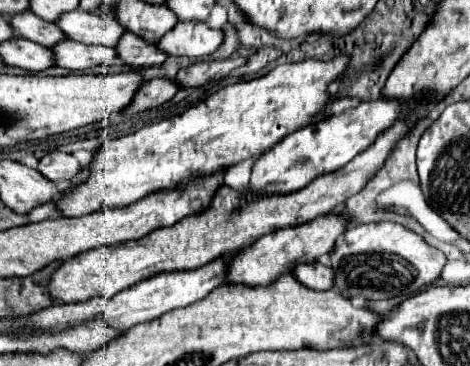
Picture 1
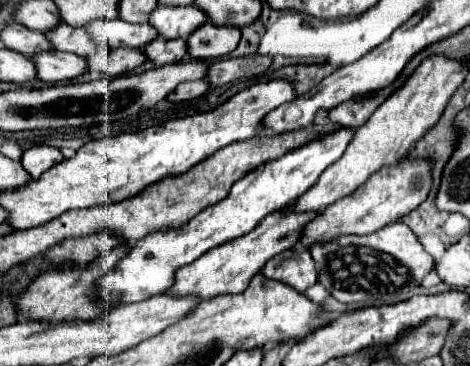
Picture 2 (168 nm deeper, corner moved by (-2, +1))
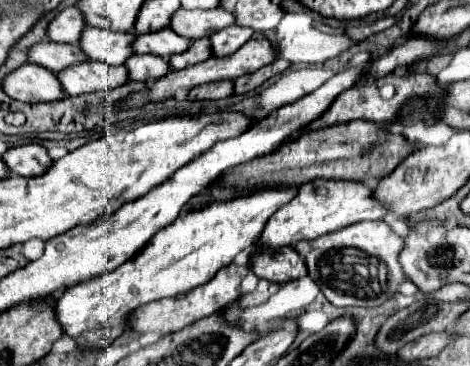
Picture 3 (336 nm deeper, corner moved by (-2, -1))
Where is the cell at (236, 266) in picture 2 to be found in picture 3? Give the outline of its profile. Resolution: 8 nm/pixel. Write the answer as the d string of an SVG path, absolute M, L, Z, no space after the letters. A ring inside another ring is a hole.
M313 179L309 183L303 183L299 187L297 197L269 217L263 233L253 245L251 255L255 251L275 251L279 247L295 245L303 239L315 239L359 221L383 219L383 215L385 215L385 209L375 199L371 199L371 189L365 187L361 181Z

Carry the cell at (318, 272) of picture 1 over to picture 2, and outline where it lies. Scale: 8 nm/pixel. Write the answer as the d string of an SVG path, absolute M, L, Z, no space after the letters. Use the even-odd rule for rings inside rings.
M287 249L275 255L265 263L263 275L285 283L299 293L317 283L317 269L307 249Z

